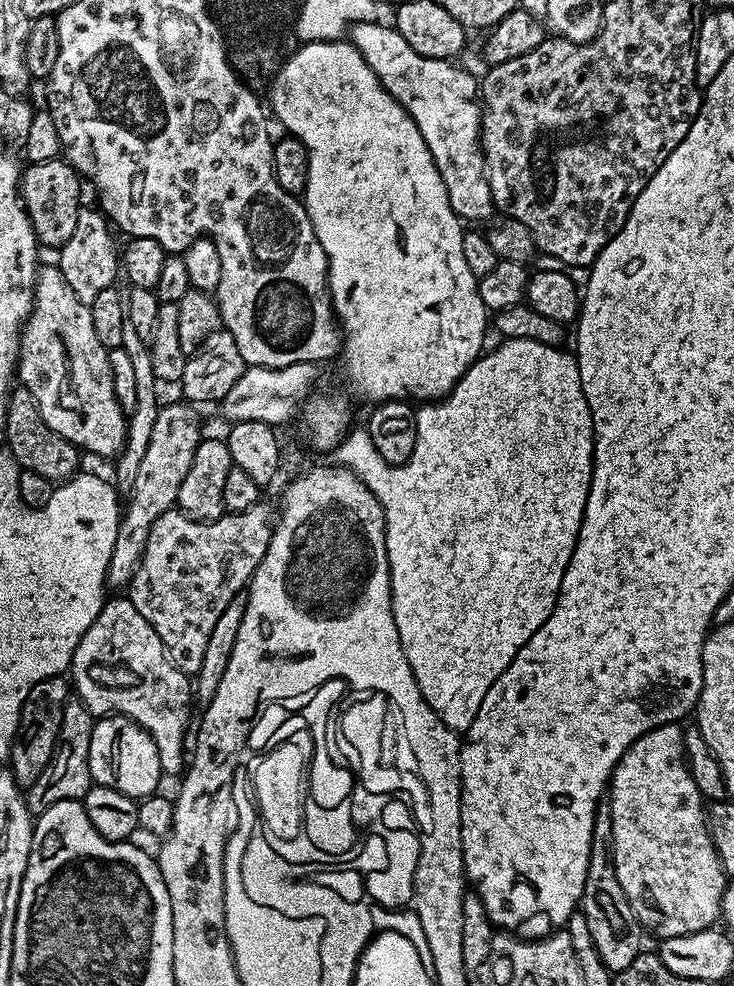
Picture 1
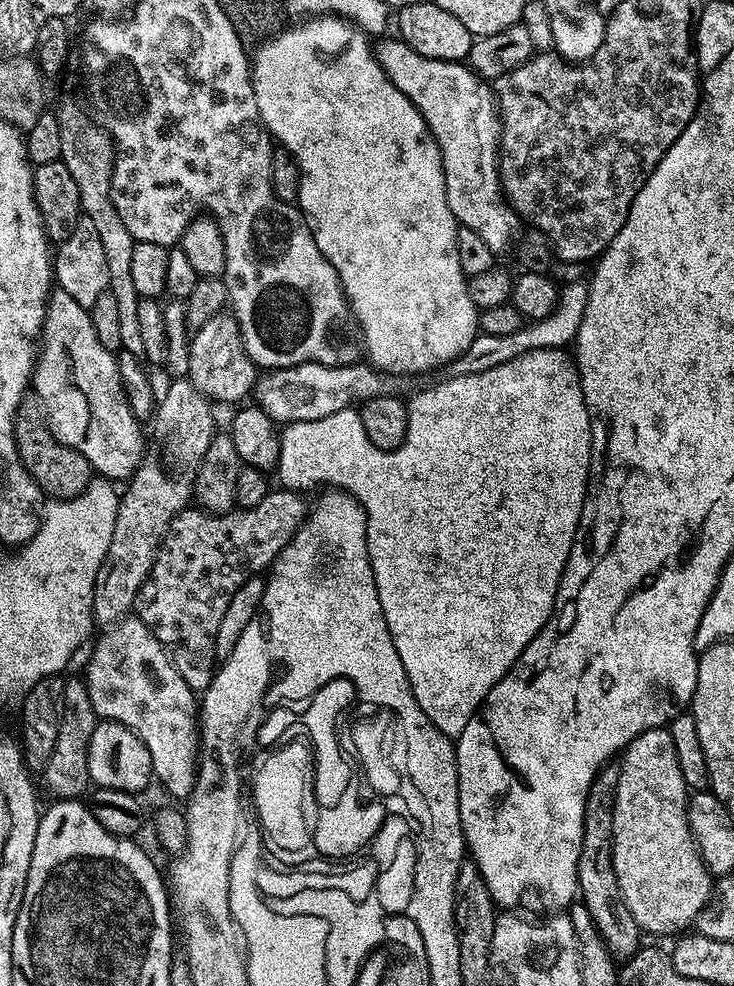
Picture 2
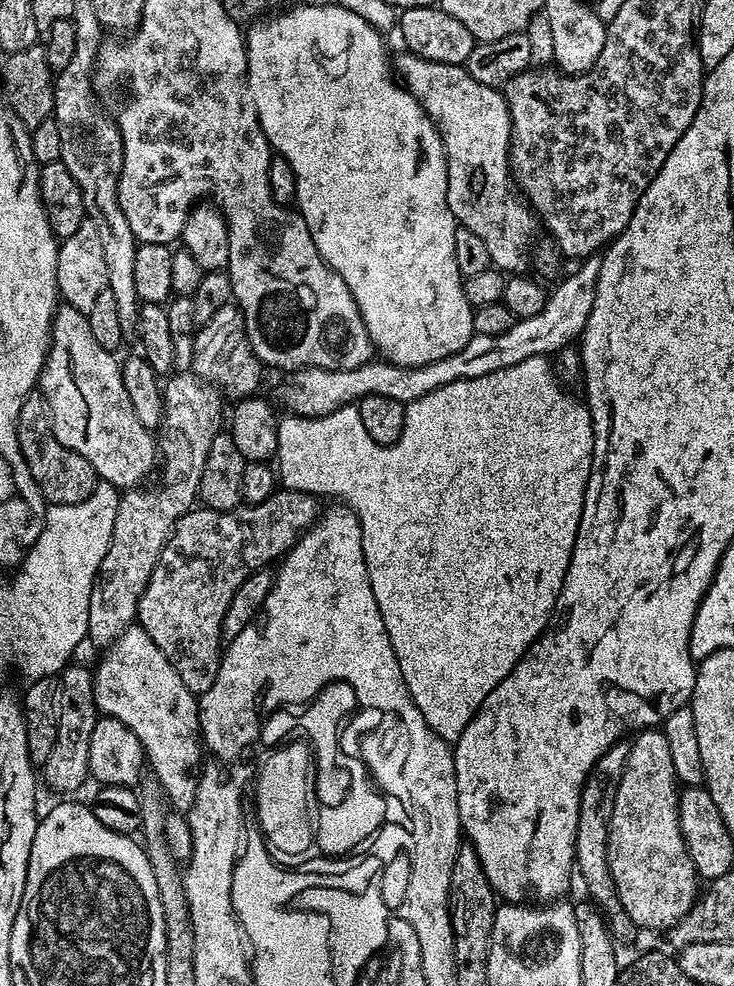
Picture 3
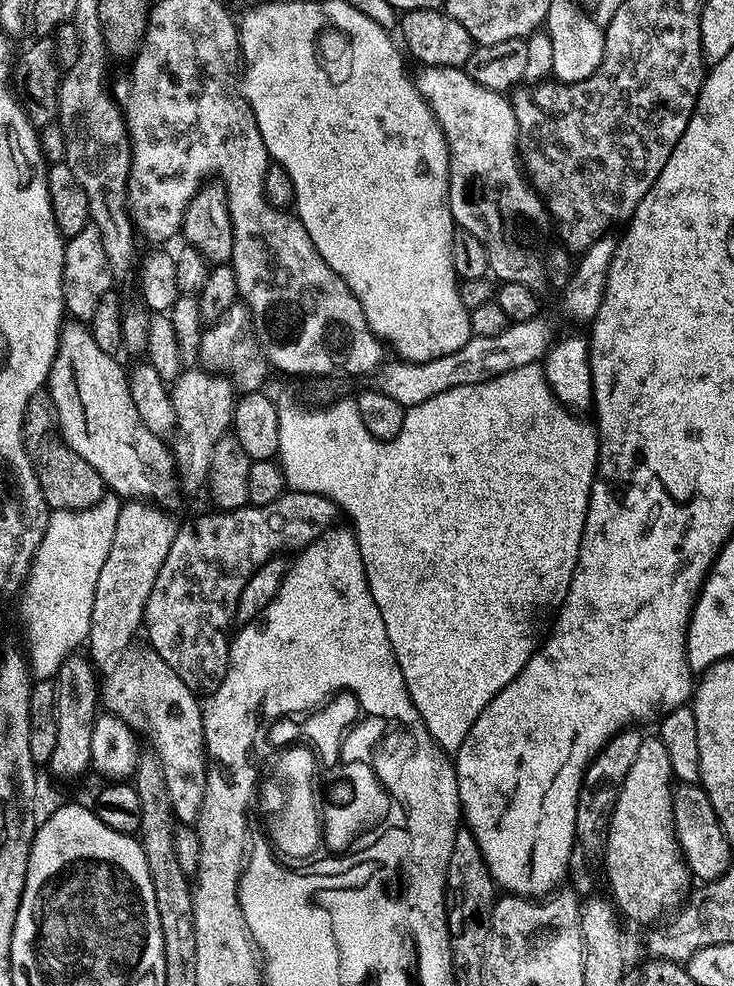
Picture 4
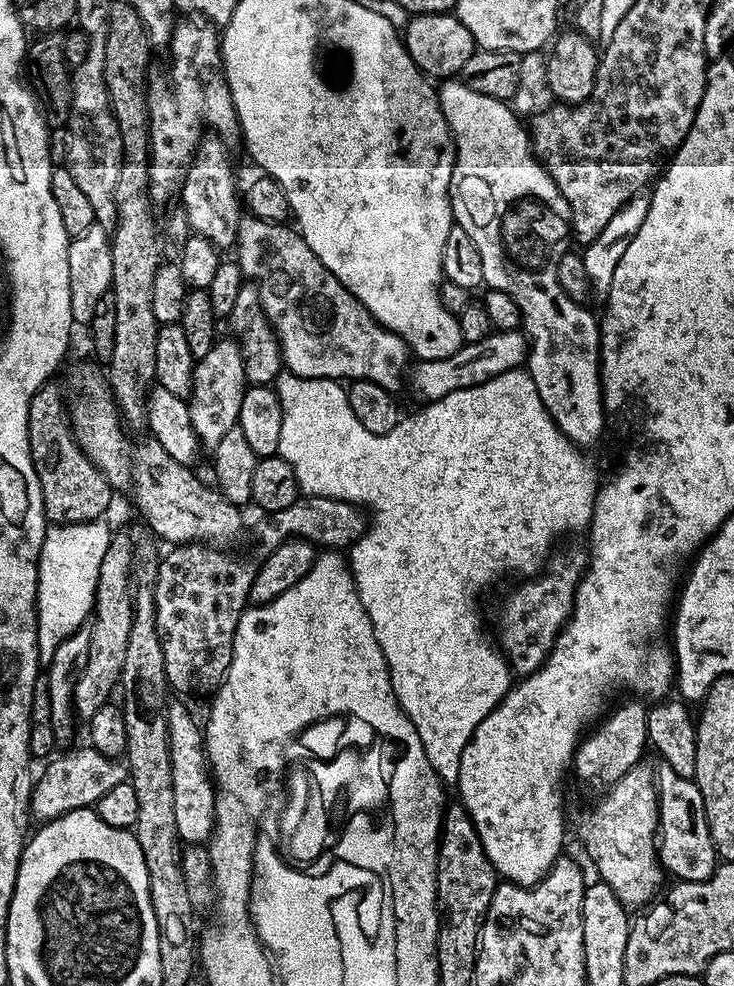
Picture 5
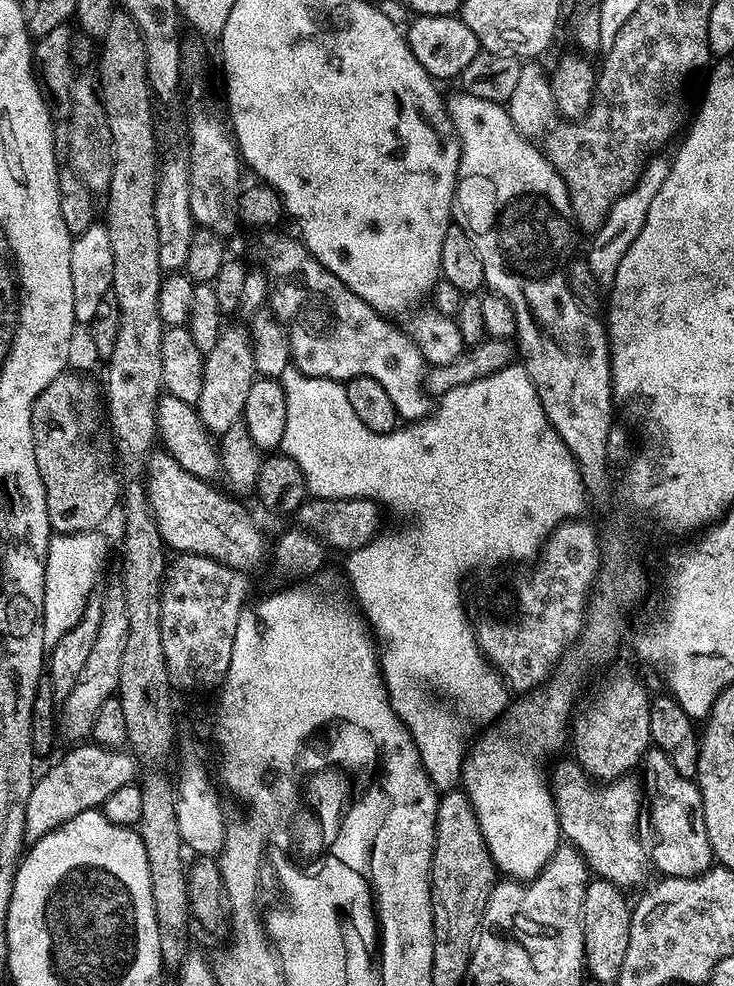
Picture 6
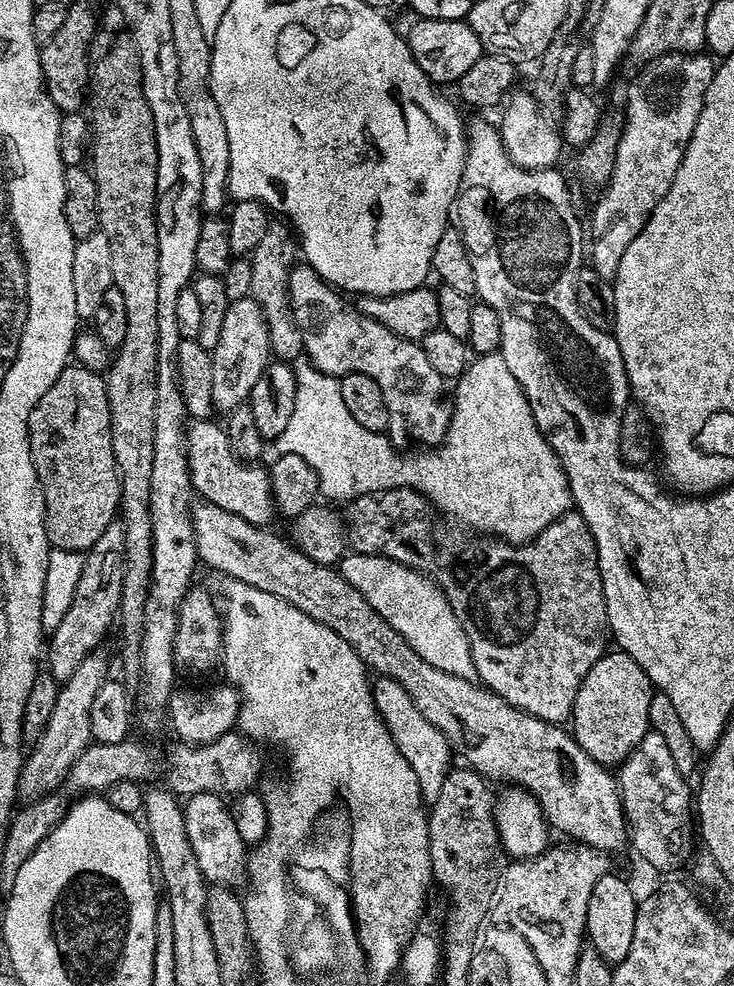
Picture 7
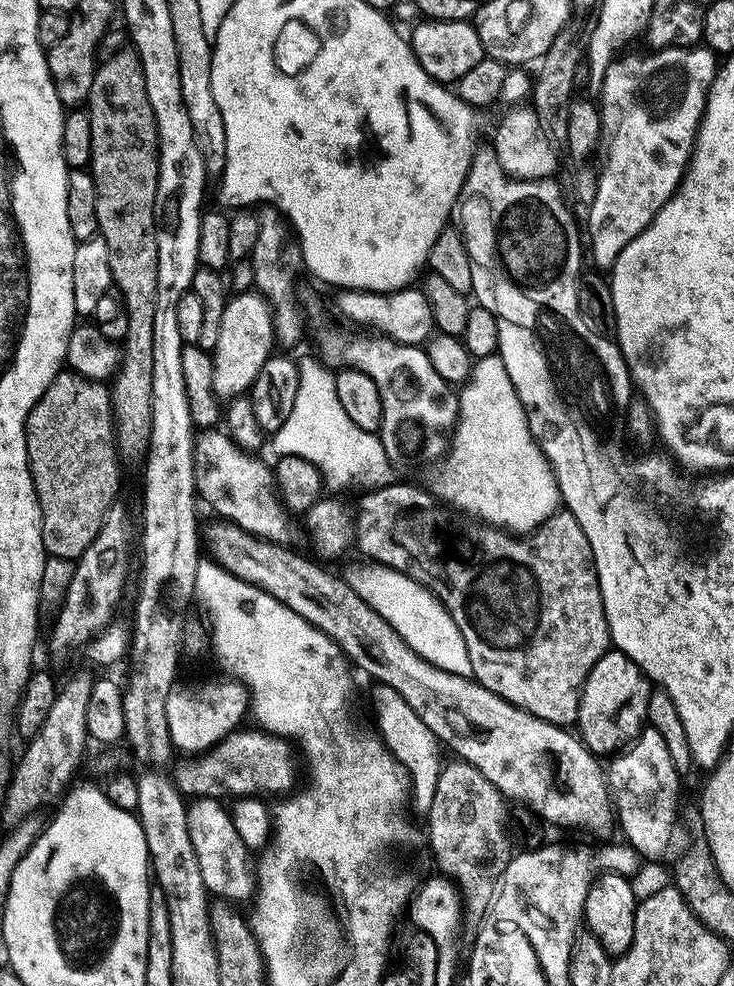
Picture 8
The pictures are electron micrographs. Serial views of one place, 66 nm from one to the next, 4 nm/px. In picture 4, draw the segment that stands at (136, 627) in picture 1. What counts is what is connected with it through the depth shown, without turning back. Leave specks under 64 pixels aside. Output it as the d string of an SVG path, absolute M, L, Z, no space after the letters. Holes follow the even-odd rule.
M145 650L140 652L137 656L129 655L126 662L121 662L116 665L107 673L108 677L103 677L102 680L102 704L104 704L111 715L122 718L125 724L133 730L141 730L142 728L152 738L154 750L159 754L160 761L162 762L162 772L166 774L166 794L170 794L170 806L172 812L176 815L177 821L184 826L192 826L199 821L200 811L202 810L202 802L206 798L206 790L208 789L208 774L210 771L210 757L204 746L204 713L202 711L201 701L198 699L195 692L192 692L187 686L186 682L182 682L182 678L178 678L178 674L174 674L174 670L170 670L170 666L166 666L166 662L162 662L162 658L157 652Z

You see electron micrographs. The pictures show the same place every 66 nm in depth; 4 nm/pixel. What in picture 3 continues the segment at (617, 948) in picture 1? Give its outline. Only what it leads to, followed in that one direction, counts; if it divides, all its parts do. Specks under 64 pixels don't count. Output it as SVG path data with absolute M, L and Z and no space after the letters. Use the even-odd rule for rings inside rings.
M617 742L611 744L598 758L595 768L589 772L580 791L578 804L578 830L576 831L576 862L575 871L584 879L588 887L591 899L594 901L604 920L608 924L608 932L613 941L628 940L638 932L632 923L630 914L622 906L622 902L616 893L614 878L610 874L610 862L608 861L608 843L610 842L610 826L612 818L616 814L616 799L618 798L618 786L622 786L624 772L628 769L628 756L632 752L632 744Z

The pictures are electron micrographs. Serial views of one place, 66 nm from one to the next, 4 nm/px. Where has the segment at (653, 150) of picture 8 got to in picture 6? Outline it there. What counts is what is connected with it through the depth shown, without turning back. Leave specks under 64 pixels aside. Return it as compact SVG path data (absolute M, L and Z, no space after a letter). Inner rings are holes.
M660 156L650 160L640 168L636 183L613 202L612 209L608 211L608 217L602 222L600 231L595 233L593 240L596 241L593 242L592 249L586 254L590 270L594 272L594 277L600 285L610 286L614 282L614 274L618 274L618 262L626 258L626 250L630 250L630 242L638 238L646 222L646 214L650 210L650 202L654 202L654 194L658 194L658 190L662 190L662 182L666 182L669 161L663 160Z

